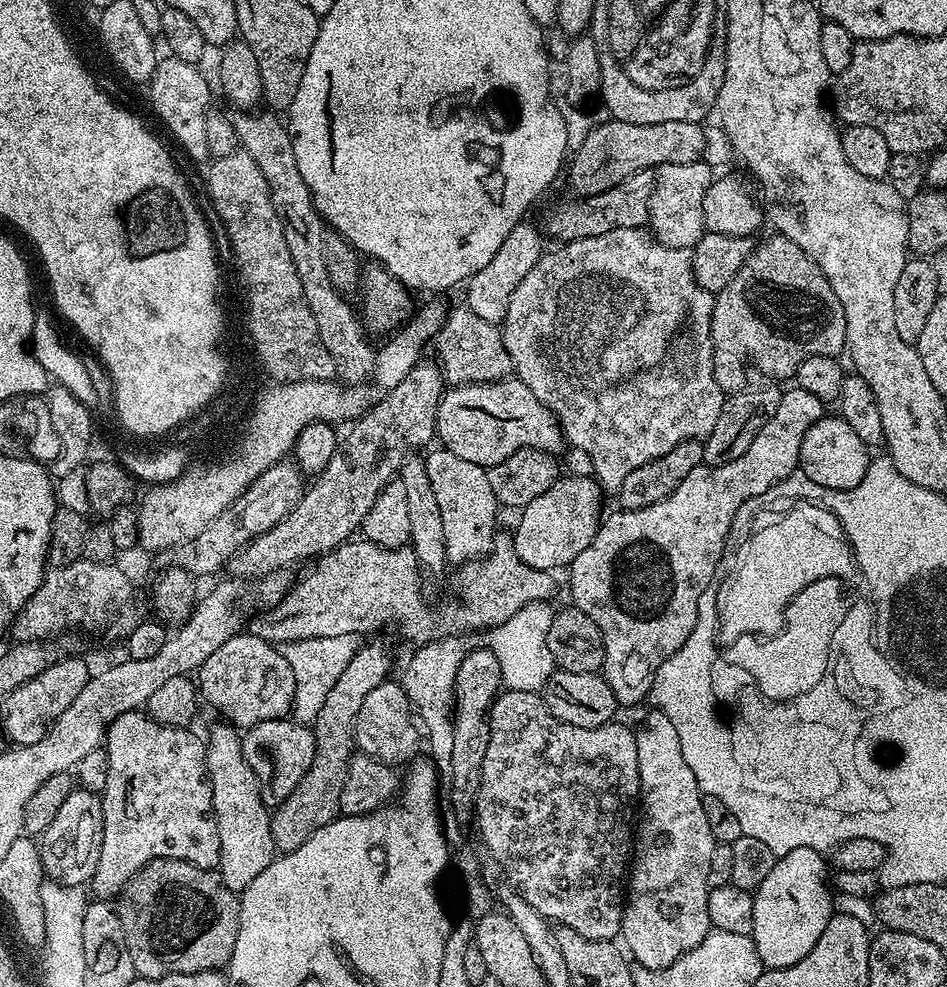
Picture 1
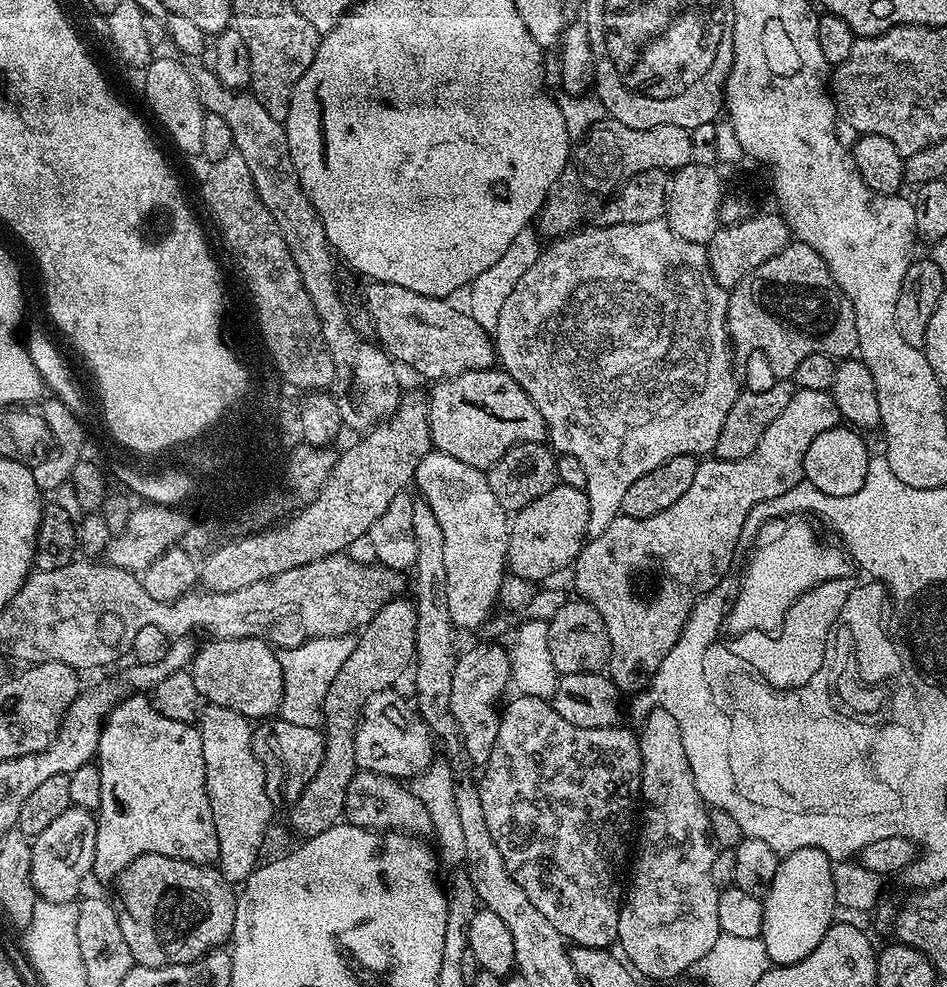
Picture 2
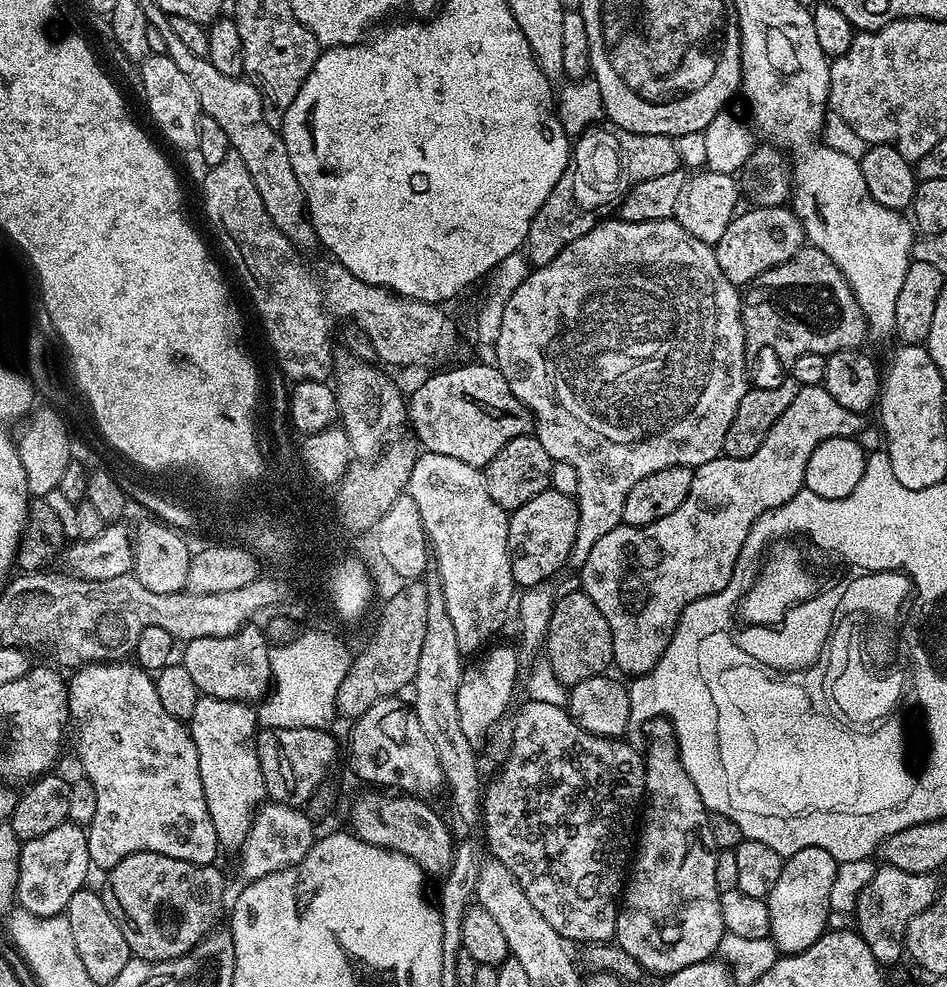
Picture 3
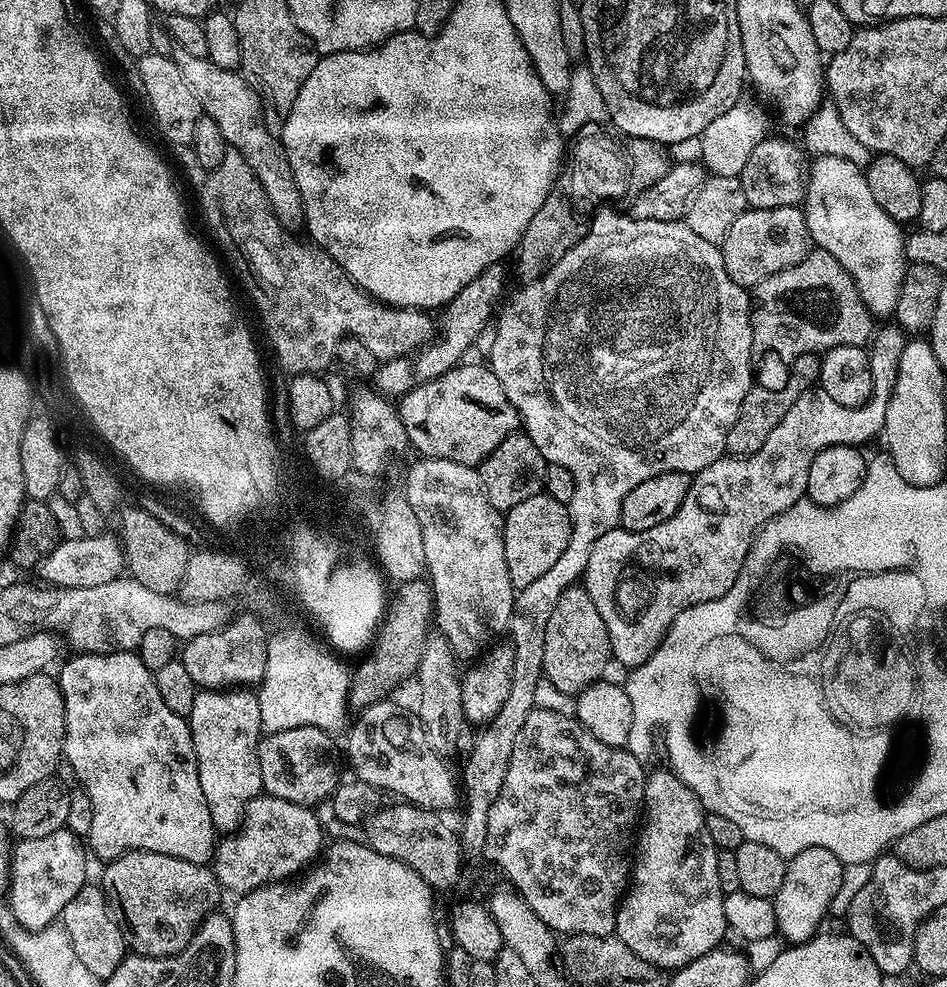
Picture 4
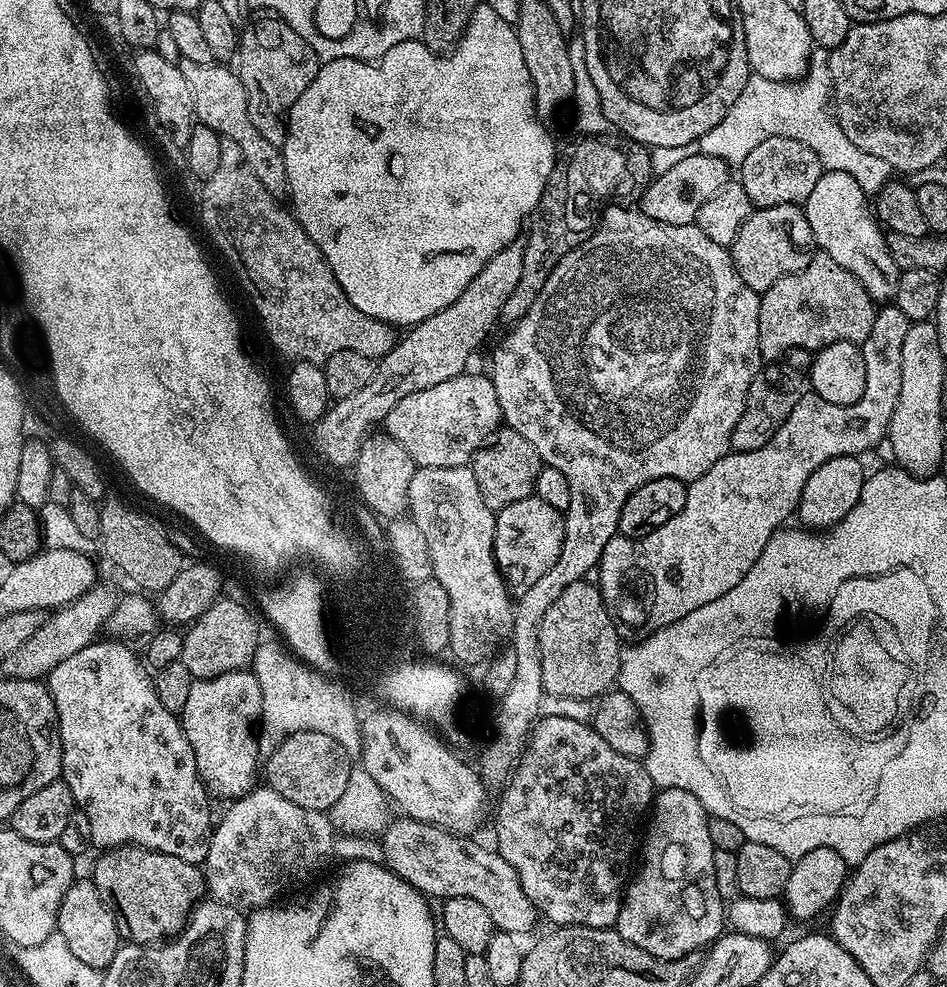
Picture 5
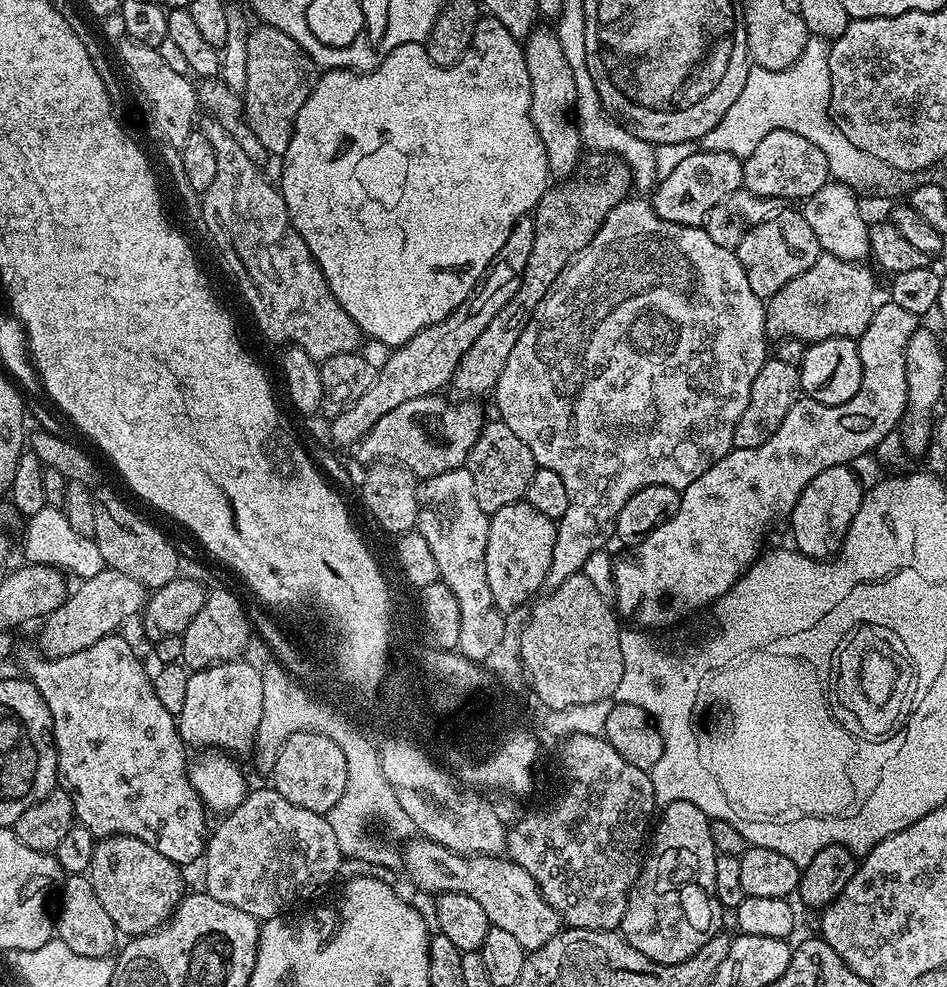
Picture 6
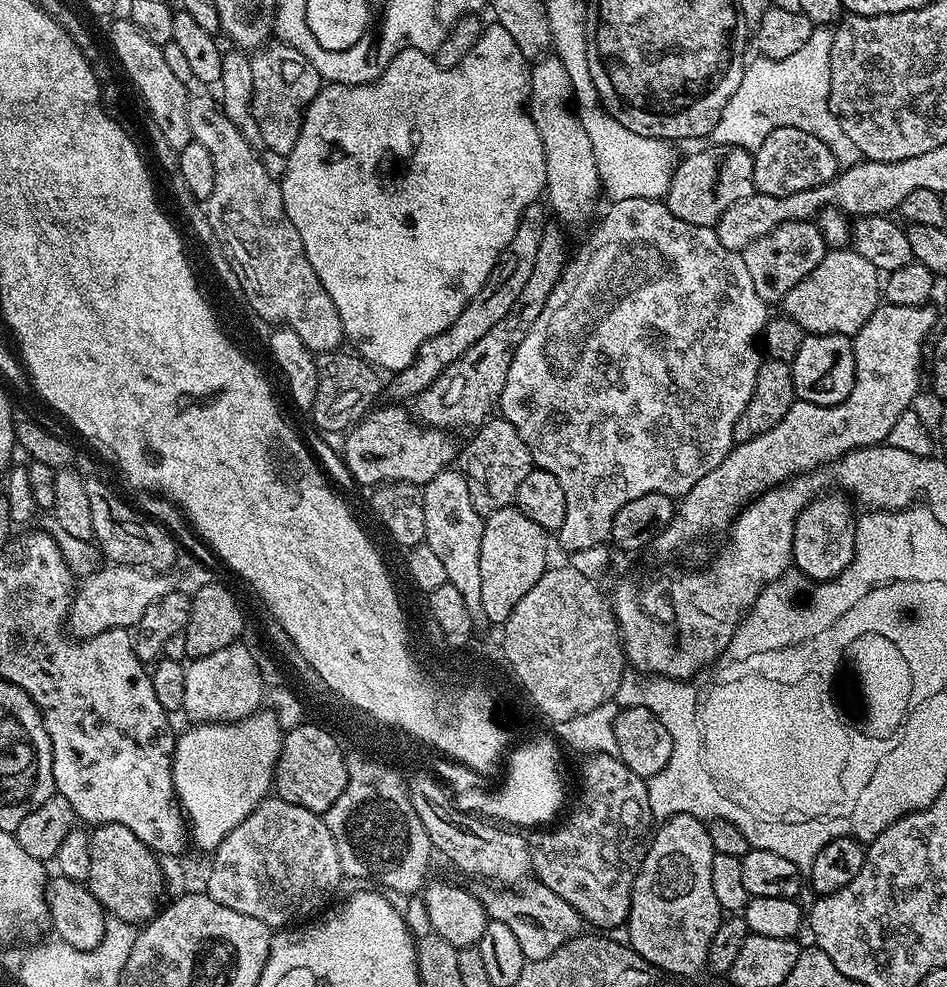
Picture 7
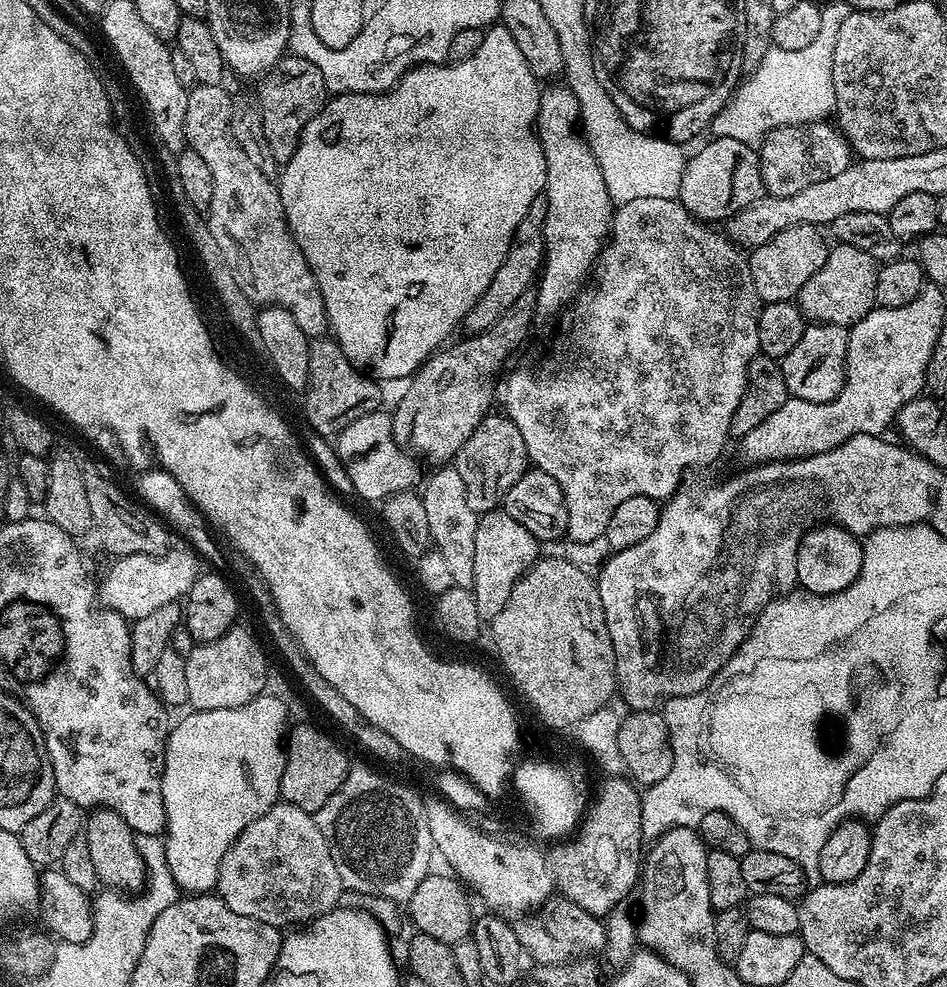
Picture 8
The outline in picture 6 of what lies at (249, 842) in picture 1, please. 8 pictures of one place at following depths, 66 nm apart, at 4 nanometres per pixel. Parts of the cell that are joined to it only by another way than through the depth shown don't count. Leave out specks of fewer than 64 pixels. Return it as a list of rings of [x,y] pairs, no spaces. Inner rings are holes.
[[[237,658],[235,660],[223,660],[221,664],[211,664],[208,668],[195,669],[189,675],[186,682],[186,699],[182,706],[182,714],[178,718],[178,727],[180,736],[184,739],[185,745],[191,746],[193,749],[199,750],[232,750],[228,748],[244,748],[253,743],[256,738],[256,731],[260,729],[260,719],[262,718],[262,671],[259,667],[255,668],[252,664],[247,664],[244,658]]]

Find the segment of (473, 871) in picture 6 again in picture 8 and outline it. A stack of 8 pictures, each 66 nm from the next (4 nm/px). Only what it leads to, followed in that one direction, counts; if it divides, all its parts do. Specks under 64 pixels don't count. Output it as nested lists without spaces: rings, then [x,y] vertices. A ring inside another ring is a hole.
[[[571,902],[554,906],[544,904],[540,911],[544,913],[543,918],[532,914],[525,919],[529,919],[525,924],[515,925],[521,949],[527,955],[529,952],[536,959],[537,965],[563,964],[565,960],[571,960],[577,954],[596,954],[605,947],[607,942],[605,921],[601,917],[582,910],[582,906]]]

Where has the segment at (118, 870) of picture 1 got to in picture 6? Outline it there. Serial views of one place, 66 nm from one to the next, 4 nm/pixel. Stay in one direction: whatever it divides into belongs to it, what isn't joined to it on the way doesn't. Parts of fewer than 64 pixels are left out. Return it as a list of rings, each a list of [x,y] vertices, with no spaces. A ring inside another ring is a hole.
[[[113,634],[94,642],[94,646],[90,646],[86,650],[78,650],[78,654],[70,654],[57,660],[40,658],[40,661],[32,668],[30,679],[34,687],[42,694],[42,698],[52,715],[52,738],[56,741],[56,775],[64,791],[72,794],[76,820],[84,824],[86,830],[90,830],[90,834],[97,838],[105,836],[138,838],[142,842],[154,846],[154,850],[158,850],[158,854],[166,854],[166,858],[170,858],[170,862],[181,866],[192,864],[195,860],[197,863],[204,855],[210,824],[204,821],[206,814],[203,804],[199,800],[194,786],[188,780],[189,749],[180,736],[177,717],[169,714],[166,706],[162,706],[162,702],[158,702],[158,694],[154,694],[152,676],[149,673],[144,673],[144,664],[136,657],[135,650],[120,637],[120,634]]]

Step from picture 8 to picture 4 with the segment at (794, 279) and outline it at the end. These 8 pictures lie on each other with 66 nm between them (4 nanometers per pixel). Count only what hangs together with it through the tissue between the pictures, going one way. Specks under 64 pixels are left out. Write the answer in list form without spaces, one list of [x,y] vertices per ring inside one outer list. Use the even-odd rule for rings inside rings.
[[[790,206],[744,211],[734,221],[734,226],[730,226],[730,234],[726,234],[724,243],[719,245],[726,274],[730,274],[738,286],[749,290],[755,289],[758,282],[770,278],[770,274],[778,274],[778,270],[798,266],[798,262],[802,262],[802,258],[806,258],[813,247],[803,211],[799,207]]]

